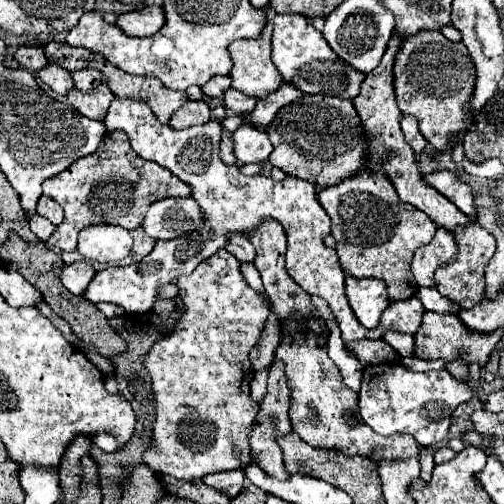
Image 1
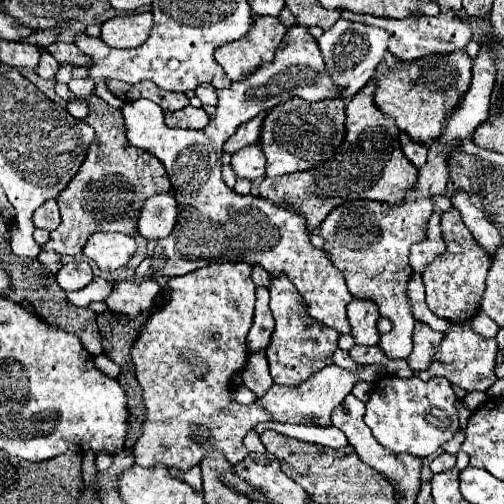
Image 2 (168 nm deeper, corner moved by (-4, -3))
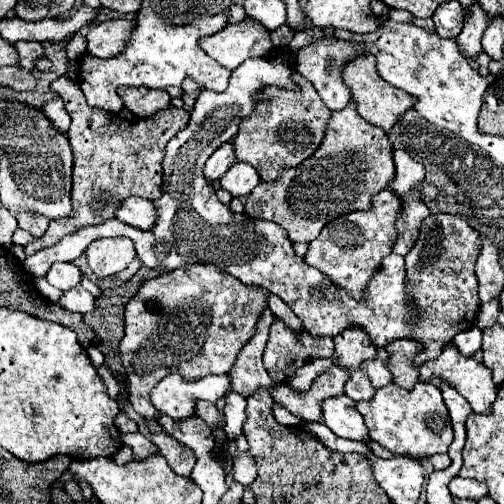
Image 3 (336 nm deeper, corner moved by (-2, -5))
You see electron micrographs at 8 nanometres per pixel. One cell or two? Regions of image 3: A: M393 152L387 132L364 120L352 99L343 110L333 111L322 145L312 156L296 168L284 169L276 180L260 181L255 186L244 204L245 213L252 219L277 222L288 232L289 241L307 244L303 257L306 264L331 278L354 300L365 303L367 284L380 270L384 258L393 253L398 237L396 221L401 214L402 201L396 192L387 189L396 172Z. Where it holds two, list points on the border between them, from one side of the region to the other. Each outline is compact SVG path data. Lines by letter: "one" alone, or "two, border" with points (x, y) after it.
A: two, border (386, 189), (381, 189), (371, 198), (367, 209), (349, 211), (332, 219), (307, 244)

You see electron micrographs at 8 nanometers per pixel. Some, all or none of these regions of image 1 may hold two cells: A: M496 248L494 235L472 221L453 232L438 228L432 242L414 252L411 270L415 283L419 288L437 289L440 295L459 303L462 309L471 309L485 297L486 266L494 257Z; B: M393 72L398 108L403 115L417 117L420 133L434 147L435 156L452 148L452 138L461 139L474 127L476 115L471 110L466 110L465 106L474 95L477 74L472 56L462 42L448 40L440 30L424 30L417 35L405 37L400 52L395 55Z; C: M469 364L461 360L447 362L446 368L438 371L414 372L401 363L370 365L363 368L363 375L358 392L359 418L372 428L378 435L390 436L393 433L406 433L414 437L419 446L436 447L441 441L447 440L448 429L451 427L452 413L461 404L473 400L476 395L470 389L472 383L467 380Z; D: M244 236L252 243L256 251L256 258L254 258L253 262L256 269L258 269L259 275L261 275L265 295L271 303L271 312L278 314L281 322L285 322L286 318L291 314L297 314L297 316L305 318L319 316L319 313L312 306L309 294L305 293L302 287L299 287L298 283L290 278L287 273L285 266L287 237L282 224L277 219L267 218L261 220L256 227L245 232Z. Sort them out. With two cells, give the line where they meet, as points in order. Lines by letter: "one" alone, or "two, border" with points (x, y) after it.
A: two, border (453, 232), (458, 254), (433, 275), (437, 288)
B: one
C: two, border (444, 368), (460, 380), (467, 381)
D: one

